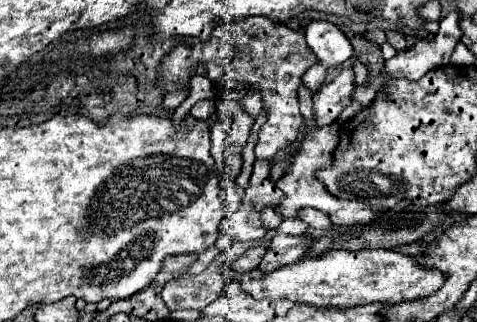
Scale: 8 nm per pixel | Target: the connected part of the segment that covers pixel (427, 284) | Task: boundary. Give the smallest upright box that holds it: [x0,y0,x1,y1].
[225,250,445,306]

